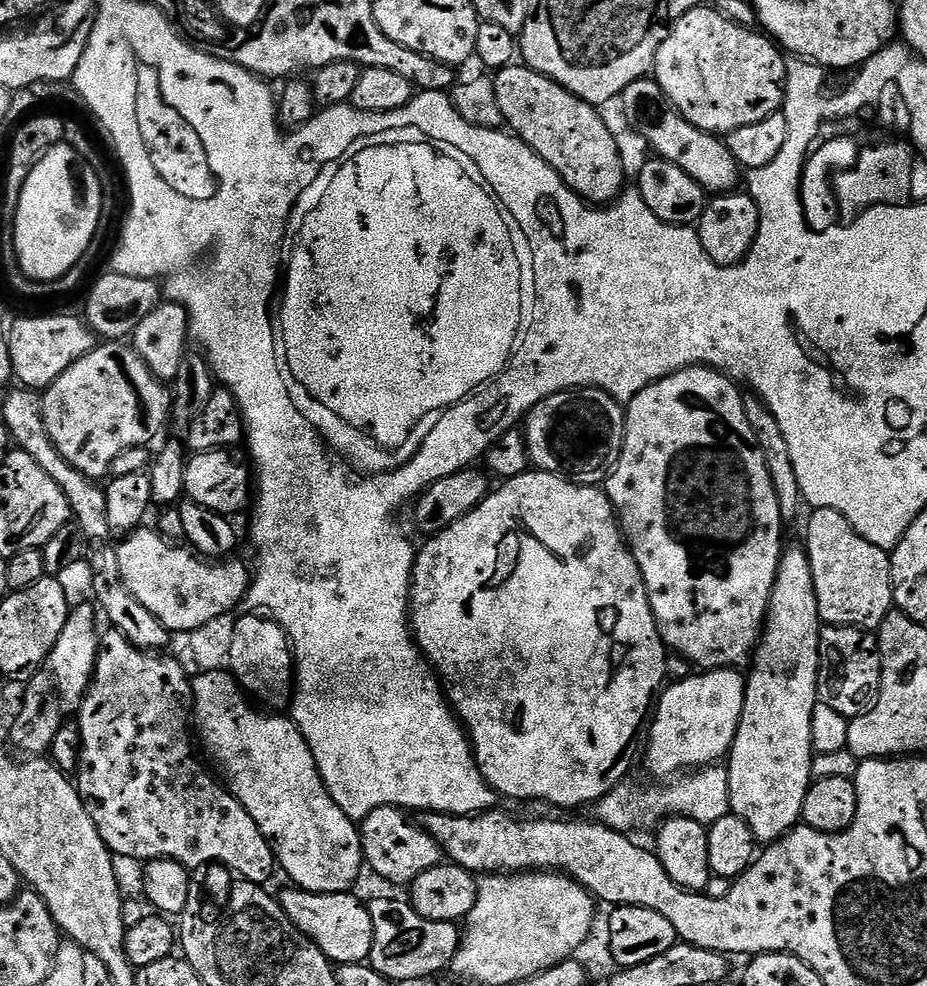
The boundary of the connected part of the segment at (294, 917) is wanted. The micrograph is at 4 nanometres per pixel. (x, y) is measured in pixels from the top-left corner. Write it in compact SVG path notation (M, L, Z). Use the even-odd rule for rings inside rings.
M287 886L278 892L286 918L326 954L333 965L363 964L372 955L372 916L368 904L352 892L307 892Z

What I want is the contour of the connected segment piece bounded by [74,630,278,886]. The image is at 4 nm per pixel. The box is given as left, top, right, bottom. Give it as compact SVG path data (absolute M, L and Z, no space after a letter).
M108 630L108 633L104 632L99 639L100 651L97 654L96 668L93 670L92 681L89 683L88 692L85 694L78 713L80 763L74 773L74 783L80 789L80 797L86 806L86 814L90 814L90 818L94 818L94 826L98 826L98 834L102 834L102 842L106 842L106 846L116 858L125 856L128 860L140 860L139 862L173 860L189 870L195 870L195 868L204 870L213 864L221 864L223 868L235 874L241 881L261 886L267 885L266 882L271 878L272 871L275 873L278 868L270 841L262 834L262 830L258 830L254 818L250 818L250 814L246 814L246 810L233 798L227 787L215 775L213 775L214 777L208 776L207 770L204 769L205 761L203 759L200 761L196 757L195 750L192 749L194 717L192 715L192 686L189 673L184 673L183 666L174 657L164 656L168 654L144 652L140 648L135 648L121 632Z

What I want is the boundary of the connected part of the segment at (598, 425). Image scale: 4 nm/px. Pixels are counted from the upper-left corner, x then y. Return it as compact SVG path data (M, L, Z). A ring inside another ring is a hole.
M577 388L559 392L538 402L538 406L532 408L522 424L531 467L555 476L564 476L573 484L603 485L608 475L616 469L616 463L622 454L625 411L625 405L613 393L605 392L603 388Z

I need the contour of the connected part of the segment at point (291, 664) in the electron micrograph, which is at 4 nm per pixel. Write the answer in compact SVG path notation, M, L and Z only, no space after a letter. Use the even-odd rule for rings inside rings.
M254 612L236 620L227 665L238 685L249 695L262 699L267 707L280 710L294 692L295 657L288 636L271 617Z

